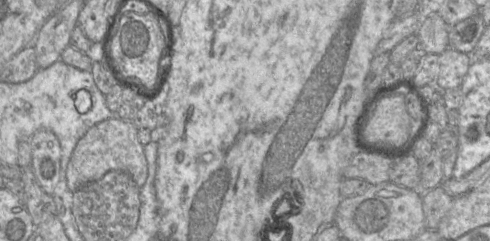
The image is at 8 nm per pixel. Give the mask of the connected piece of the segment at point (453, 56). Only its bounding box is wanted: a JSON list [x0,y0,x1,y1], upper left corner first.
[435,48,473,91]

